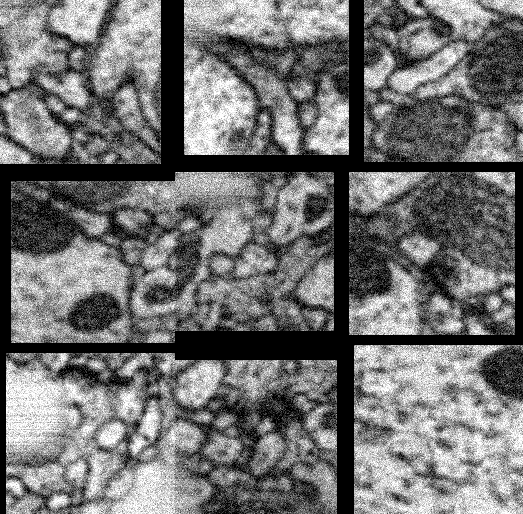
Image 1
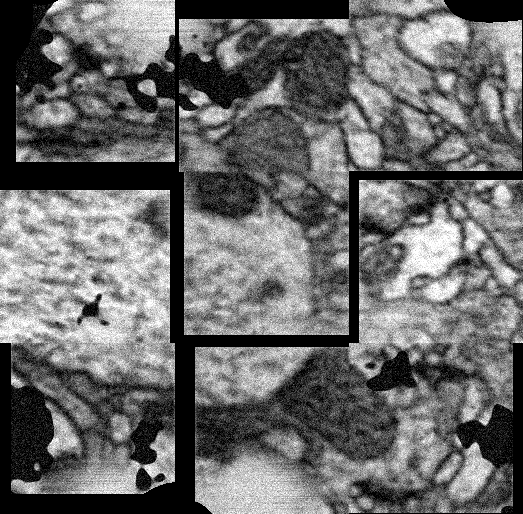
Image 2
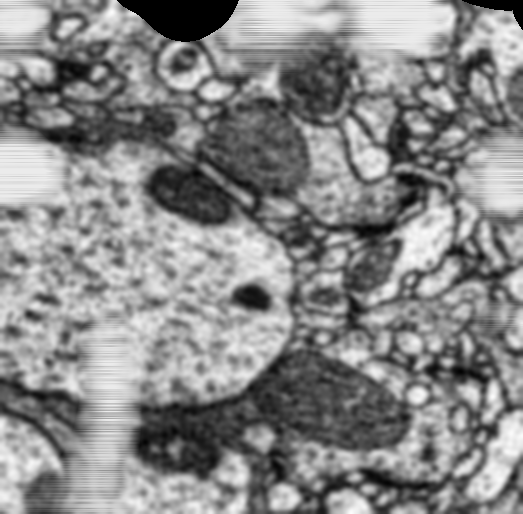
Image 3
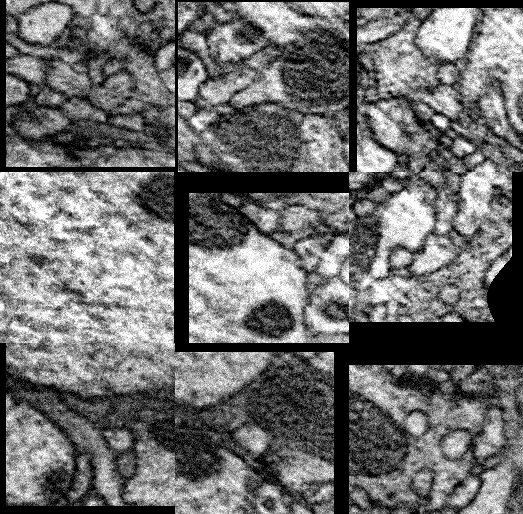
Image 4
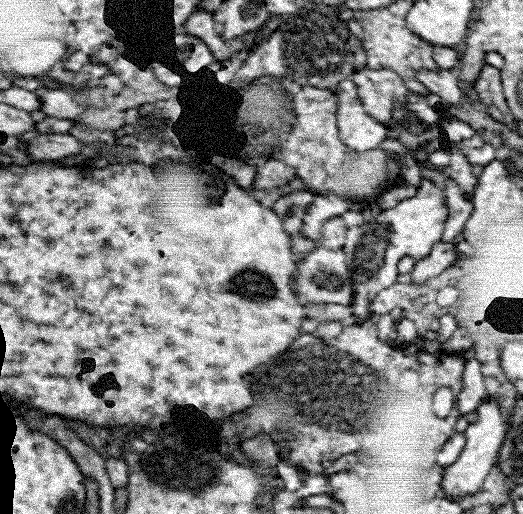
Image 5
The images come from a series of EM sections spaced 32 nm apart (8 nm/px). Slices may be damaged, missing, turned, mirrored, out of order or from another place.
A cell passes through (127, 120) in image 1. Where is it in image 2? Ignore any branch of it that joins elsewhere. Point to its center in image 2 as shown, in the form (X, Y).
(488, 97)

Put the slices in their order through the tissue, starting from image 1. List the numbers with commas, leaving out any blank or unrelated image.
1, 4, 5, 3, 2

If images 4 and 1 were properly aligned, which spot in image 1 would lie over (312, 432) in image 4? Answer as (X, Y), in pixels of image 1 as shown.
(473, 241)

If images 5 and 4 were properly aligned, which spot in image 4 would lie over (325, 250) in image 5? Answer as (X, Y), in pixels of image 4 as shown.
(341, 283)

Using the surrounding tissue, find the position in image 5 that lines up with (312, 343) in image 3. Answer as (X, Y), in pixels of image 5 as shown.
(325, 335)

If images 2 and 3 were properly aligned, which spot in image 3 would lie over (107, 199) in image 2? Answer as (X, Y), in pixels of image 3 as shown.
(128, 164)

